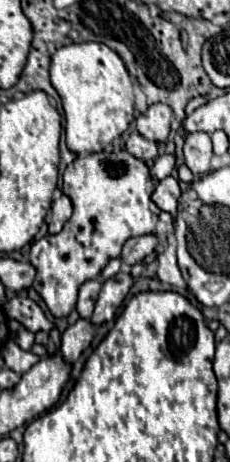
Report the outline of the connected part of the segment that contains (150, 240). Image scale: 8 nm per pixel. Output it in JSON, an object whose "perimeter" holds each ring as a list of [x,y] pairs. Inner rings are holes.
{"perimeter":[[[145,235],[145,237],[131,237],[125,241],[123,251],[121,251],[121,261],[127,265],[135,265],[143,261],[147,255],[151,255],[157,247],[155,235]]]}

